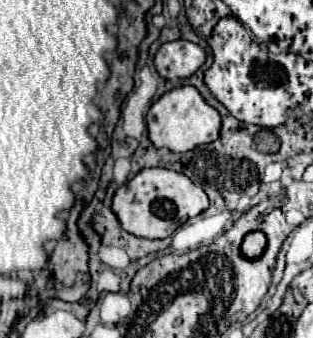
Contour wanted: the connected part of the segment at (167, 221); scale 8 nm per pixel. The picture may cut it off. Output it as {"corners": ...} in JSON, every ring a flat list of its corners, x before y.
{"corners":[[143,168,127,184,119,186,113,194,111,210,119,218,123,230,141,238,167,238,185,220,201,214,209,206,207,194,195,186,183,172,169,168]]}

